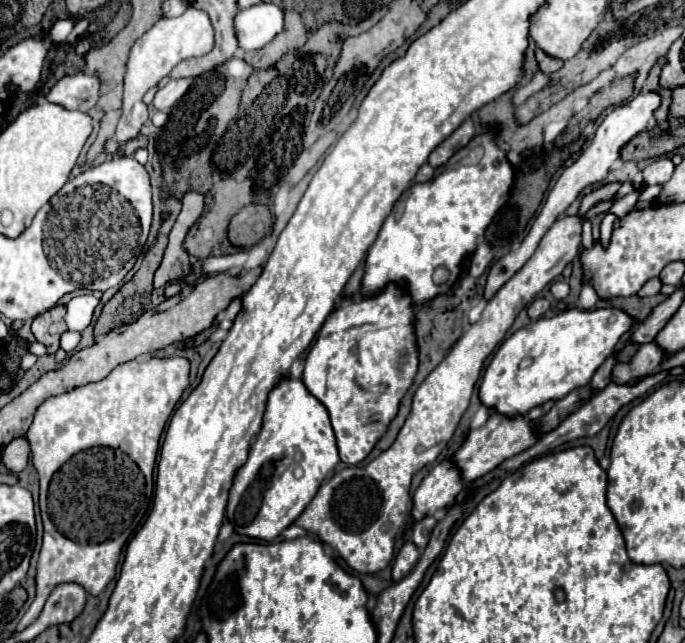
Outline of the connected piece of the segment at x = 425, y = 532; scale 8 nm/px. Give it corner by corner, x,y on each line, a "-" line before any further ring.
423,517
421,521
415,523
415,527
413,527
413,535
411,535
411,541
417,545
419,551
425,549
427,541
429,541
429,535
431,535
431,531
433,531
433,527
435,527
435,523
437,523
435,517

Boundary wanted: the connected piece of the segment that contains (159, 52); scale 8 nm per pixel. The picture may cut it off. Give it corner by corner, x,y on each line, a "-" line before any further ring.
189,7
179,17
161,17
143,37
135,41
129,53
127,73
123,79
123,113
115,131
115,141
119,145
137,137
141,131
141,125
149,119
149,107
143,103
145,93
155,85
159,85
161,79
167,77
181,59
203,57
213,51
213,45
215,45
215,29
207,13
193,7

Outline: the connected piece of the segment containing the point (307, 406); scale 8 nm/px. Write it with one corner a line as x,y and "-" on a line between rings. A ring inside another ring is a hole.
283,377
273,391
269,393
269,403
267,411
263,417
263,429
255,439
255,445
249,449
247,463
237,471
231,493
229,493
229,505
227,505
227,519
235,525
235,531
273,541
277,539
285,527
289,527
301,511
309,505
313,495
317,493
319,485
327,477
327,473
339,463
339,453
337,453
337,439
333,437
333,427
329,421
329,411
317,397
305,389
305,383
293,377

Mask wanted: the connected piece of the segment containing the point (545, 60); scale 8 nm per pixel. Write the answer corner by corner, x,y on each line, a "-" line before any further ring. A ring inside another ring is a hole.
537,49
537,61
539,61
539,69
543,73
553,73
557,69
561,69
563,61
557,61
557,57
549,57
547,53
541,53
541,49

